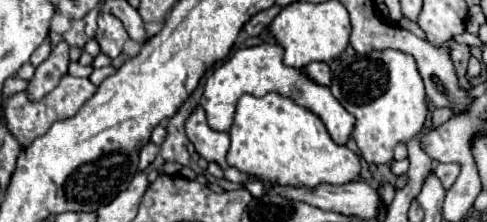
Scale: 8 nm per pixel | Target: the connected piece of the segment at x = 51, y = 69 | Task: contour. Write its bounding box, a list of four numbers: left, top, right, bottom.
[26,41,70,101]

